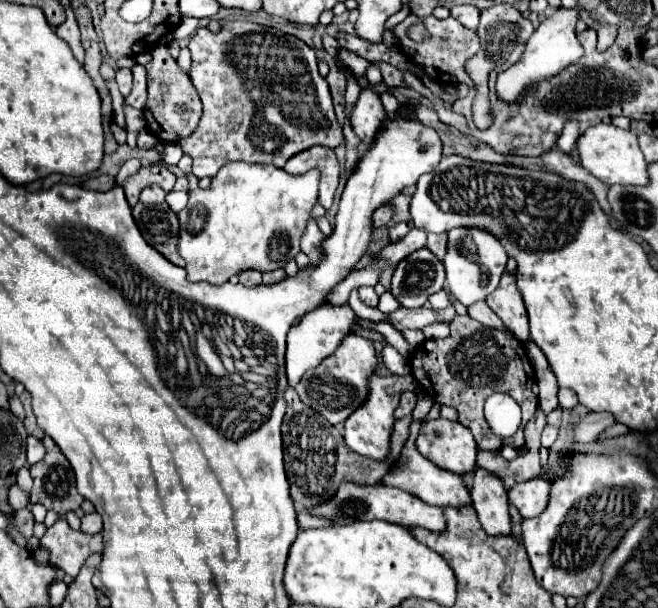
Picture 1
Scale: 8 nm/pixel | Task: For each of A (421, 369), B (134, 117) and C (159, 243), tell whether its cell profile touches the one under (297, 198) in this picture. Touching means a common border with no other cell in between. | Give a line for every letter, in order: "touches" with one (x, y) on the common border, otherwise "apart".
A: apart
B: apart
C: touches (178, 241)

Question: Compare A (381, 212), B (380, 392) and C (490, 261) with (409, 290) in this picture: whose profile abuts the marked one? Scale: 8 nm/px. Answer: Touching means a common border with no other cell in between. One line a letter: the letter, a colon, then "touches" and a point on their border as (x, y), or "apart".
A: apart
B: apart
C: touches (444, 272)

